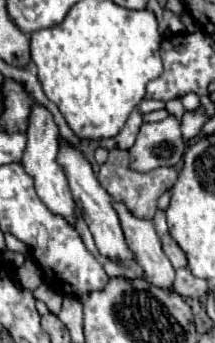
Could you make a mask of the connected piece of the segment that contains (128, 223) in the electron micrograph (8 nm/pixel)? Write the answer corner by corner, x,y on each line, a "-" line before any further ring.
113,203
115,211
119,215
125,241
129,249
133,249
135,263
143,269
145,279
161,289
173,289
173,277
175,269
165,257
161,249
161,241
155,233
155,227
151,221
133,217
123,203

